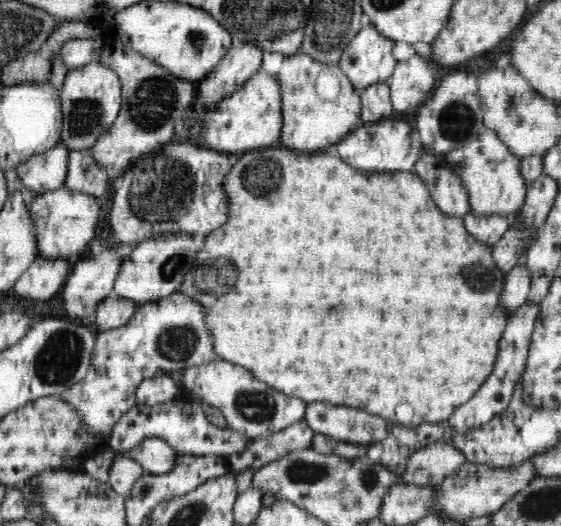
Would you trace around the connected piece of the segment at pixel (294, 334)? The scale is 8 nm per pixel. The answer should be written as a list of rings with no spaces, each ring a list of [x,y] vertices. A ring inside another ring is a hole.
[[[268,147],[263,150],[246,152],[236,164],[232,164],[231,170],[227,172],[227,178],[224,179],[222,192],[224,200],[226,200],[226,220],[223,226],[216,228],[206,236],[204,245],[199,248],[199,254],[195,254],[194,264],[189,268],[185,278],[183,278],[183,284],[176,289],[179,293],[199,301],[199,304],[203,302],[200,306],[202,306],[204,326],[206,326],[208,334],[210,334],[210,340],[218,360],[229,361],[232,364],[242,366],[252,374],[252,377],[257,378],[257,380],[263,382],[271,389],[291,397],[300,398],[306,403],[325,400],[325,402],[331,402],[333,405],[341,404],[341,406],[353,406],[355,409],[363,408],[369,414],[383,416],[385,420],[392,424],[409,426],[448,421],[452,413],[459,406],[471,400],[471,396],[481,389],[486,379],[492,374],[497,359],[501,334],[505,330],[509,317],[507,309],[503,309],[501,303],[499,303],[499,296],[501,296],[501,290],[503,290],[505,276],[495,266],[492,249],[485,244],[480,244],[479,241],[475,240],[467,232],[463,224],[463,217],[445,215],[443,211],[439,210],[439,207],[433,201],[433,197],[431,197],[431,193],[427,190],[427,185],[417,173],[399,172],[399,174],[383,174],[381,172],[381,174],[369,174],[367,176],[367,174],[361,174],[361,172],[355,172],[351,166],[347,166],[347,163],[340,156],[327,156],[327,151],[306,153],[285,150],[284,148],[275,150],[275,148]]]

